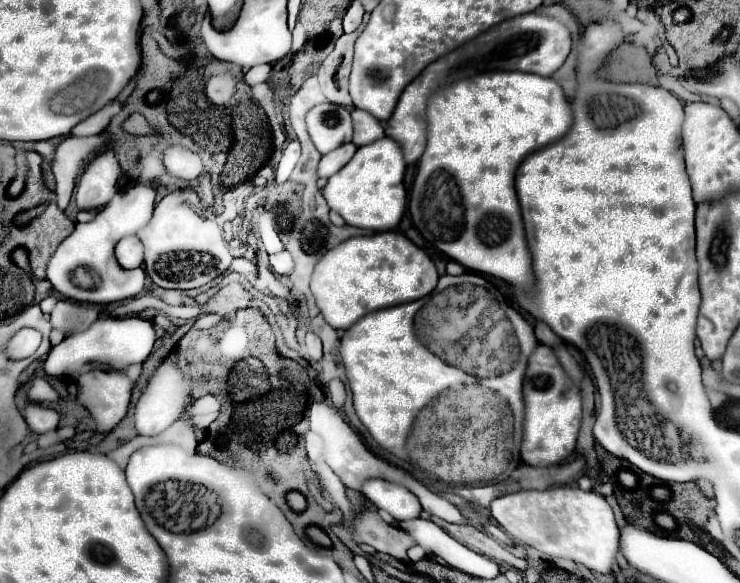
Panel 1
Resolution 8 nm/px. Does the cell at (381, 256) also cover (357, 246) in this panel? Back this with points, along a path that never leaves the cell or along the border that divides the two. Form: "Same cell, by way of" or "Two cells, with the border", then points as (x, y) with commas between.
Same cell, by way of (369, 247)

